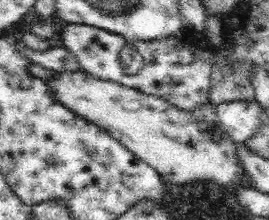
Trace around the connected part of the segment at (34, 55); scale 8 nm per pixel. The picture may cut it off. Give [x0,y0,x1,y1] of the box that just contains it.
[16,41,81,73]

